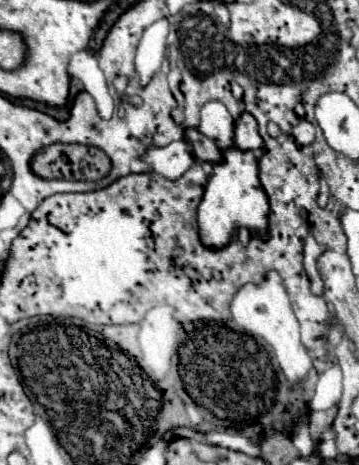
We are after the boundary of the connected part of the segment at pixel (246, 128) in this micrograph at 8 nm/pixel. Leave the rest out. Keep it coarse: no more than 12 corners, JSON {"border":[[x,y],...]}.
{"border":[[242,112],[236,120],[234,142],[240,150],[260,152],[264,142],[258,122]]}

